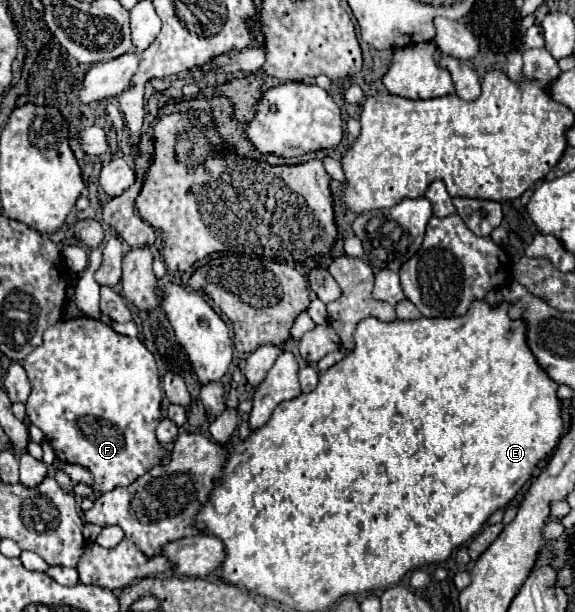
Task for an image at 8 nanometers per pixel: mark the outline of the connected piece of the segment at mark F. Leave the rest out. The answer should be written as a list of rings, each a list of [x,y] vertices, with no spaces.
[[[78,317],[78,319],[70,319],[66,323],[56,323],[52,329],[44,331],[44,341],[42,345],[38,345],[24,361],[22,367],[28,373],[28,381],[32,385],[32,393],[30,399],[26,401],[26,413],[30,417],[30,423],[34,423],[36,427],[40,427],[46,435],[46,439],[50,441],[50,445],[56,451],[56,457],[62,463],[78,463],[82,467],[86,467],[92,475],[94,475],[94,491],[104,493],[114,489],[116,485],[130,485],[132,481],[136,481],[140,475],[148,473],[160,459],[162,455],[162,445],[156,441],[154,429],[162,419],[162,395],[160,395],[160,377],[158,377],[158,369],[156,369],[156,361],[152,357],[152,353],[140,343],[140,339],[132,339],[126,335],[118,335],[110,325],[98,321],[98,319],[90,319],[90,317]]]

